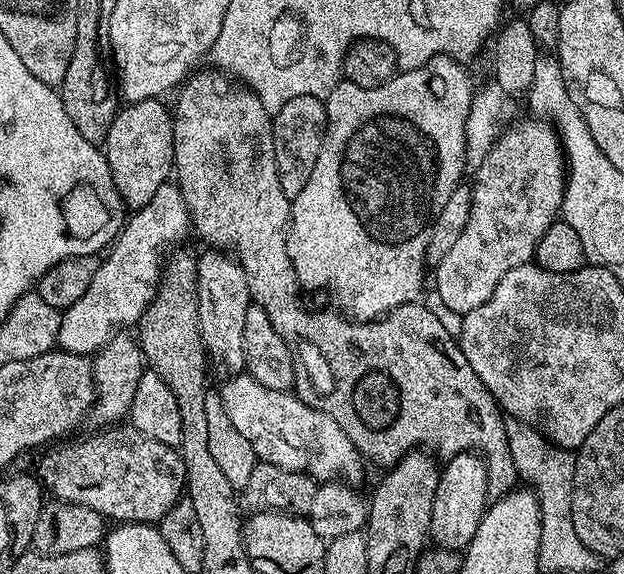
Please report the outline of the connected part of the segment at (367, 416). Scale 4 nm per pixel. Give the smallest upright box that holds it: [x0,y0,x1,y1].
[172,69,520,500]

